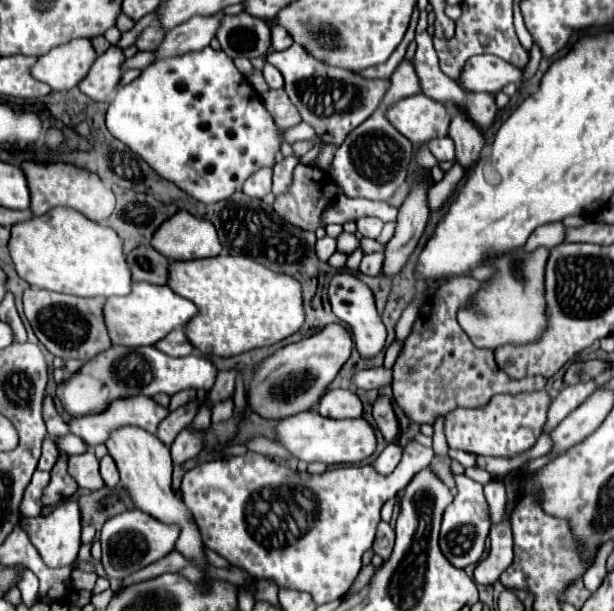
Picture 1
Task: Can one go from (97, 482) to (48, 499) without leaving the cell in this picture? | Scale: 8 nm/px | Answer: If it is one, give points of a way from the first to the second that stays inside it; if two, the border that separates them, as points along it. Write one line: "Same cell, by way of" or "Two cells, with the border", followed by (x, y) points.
Two cells, with the border (70, 455), (68, 461), (68, 471), (69, 474), (77, 481), (77, 484), (80, 486), (81, 490)

